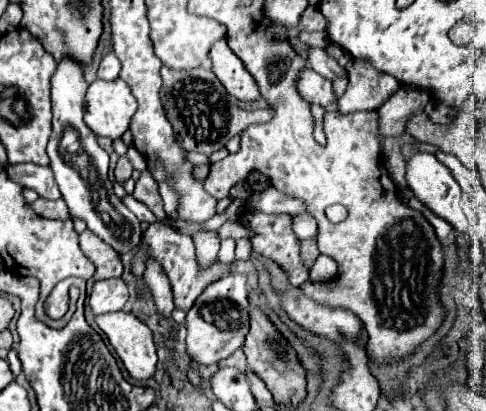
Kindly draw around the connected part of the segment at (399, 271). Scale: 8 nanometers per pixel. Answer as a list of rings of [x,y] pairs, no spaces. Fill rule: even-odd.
[[[254,29],[252,35],[240,35],[240,37],[228,37],[236,39],[238,45],[230,45],[230,49],[244,61],[250,75],[256,79],[262,97],[270,103],[270,107],[276,111],[274,119],[264,125],[250,125],[240,139],[240,151],[234,155],[224,157],[222,161],[210,165],[194,165],[192,177],[206,179],[204,189],[218,201],[228,197],[228,191],[238,181],[244,181],[252,171],[260,171],[266,177],[260,177],[260,173],[252,173],[248,177],[248,183],[254,191],[268,189],[268,179],[276,189],[290,197],[298,197],[306,201],[308,213],[316,217],[318,221],[318,247],[322,255],[332,257],[338,263],[338,275],[334,283],[304,283],[302,291],[308,297],[314,297],[320,303],[328,305],[344,305],[350,311],[354,311],[368,333],[366,351],[372,363],[376,365],[390,365],[394,359],[402,359],[410,353],[414,353],[426,339],[430,339],[438,327],[442,325],[446,311],[438,297],[440,279],[444,275],[444,253],[442,245],[434,233],[434,227],[428,223],[428,219],[412,209],[400,203],[398,191],[394,183],[390,183],[388,169],[384,167],[384,159],[380,153],[380,133],[378,133],[378,113],[376,111],[356,111],[356,113],[341,114],[337,111],[328,111],[324,117],[324,135],[326,145],[318,145],[312,137],[314,119],[310,113],[310,105],[300,97],[296,89],[296,81],[300,73],[304,71],[304,59],[292,49],[288,43],[286,33],[262,33],[262,29]],[[332,203],[340,203],[348,209],[348,217],[334,225],[328,223],[324,209]]]

